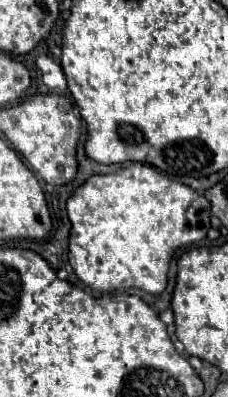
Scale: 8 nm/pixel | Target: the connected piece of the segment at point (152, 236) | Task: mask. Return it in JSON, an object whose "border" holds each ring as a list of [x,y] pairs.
{"border":[[[131,164],[113,174],[91,176],[69,198],[67,214],[73,224],[69,236],[69,262],[79,280],[95,292],[139,288],[159,296],[167,288],[169,264],[175,252],[205,240],[211,228],[211,202],[193,188],[163,176],[149,164]]]}

